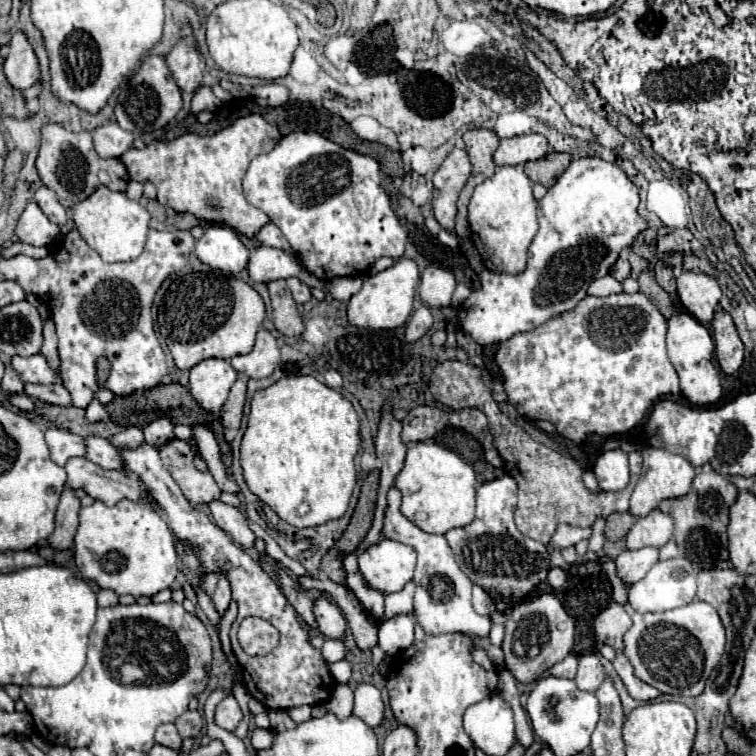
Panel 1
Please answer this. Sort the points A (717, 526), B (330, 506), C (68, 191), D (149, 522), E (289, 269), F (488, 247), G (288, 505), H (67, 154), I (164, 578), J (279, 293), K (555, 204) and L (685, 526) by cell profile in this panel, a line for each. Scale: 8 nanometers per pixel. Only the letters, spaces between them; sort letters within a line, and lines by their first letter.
A L
B G
C H
D I
E
F
J
K

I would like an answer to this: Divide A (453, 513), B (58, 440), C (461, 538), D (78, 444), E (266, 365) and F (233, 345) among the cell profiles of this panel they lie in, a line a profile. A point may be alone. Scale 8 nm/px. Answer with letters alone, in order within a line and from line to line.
A
B D
C
E
F

